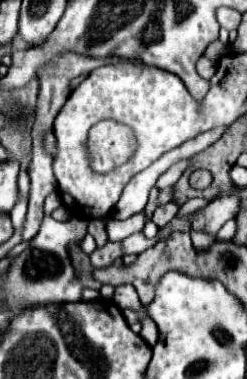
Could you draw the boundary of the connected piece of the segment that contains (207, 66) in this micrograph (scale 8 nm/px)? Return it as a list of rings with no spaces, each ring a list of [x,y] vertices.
[[[201,56],[196,63],[196,70],[201,77],[209,80],[216,72],[216,62]]]

